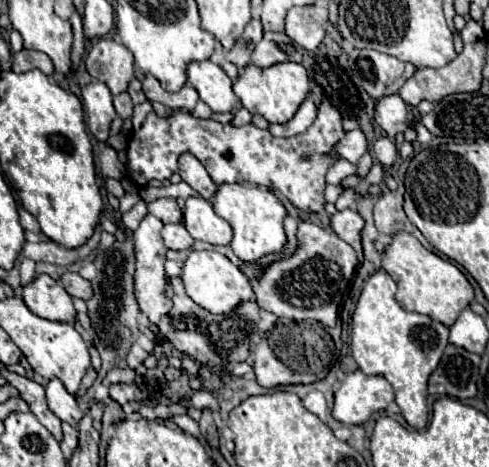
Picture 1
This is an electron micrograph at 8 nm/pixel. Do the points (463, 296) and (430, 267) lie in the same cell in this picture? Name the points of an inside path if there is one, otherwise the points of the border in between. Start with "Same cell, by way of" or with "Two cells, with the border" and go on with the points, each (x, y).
Same cell, by way of (448, 282)

